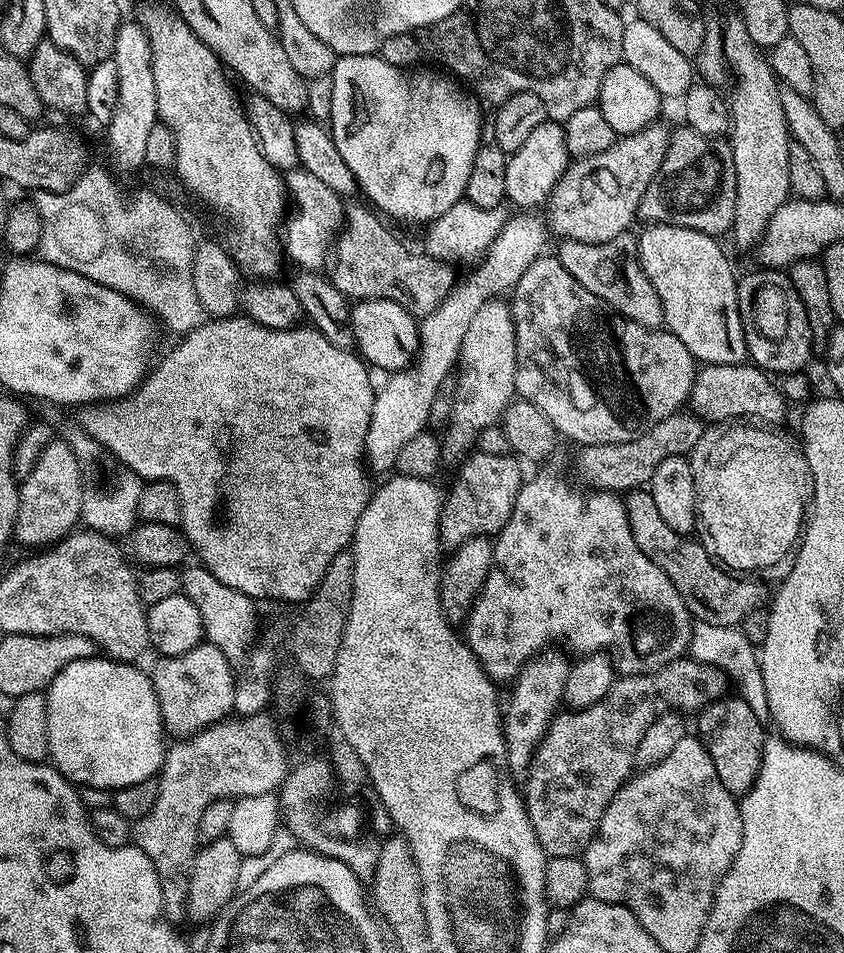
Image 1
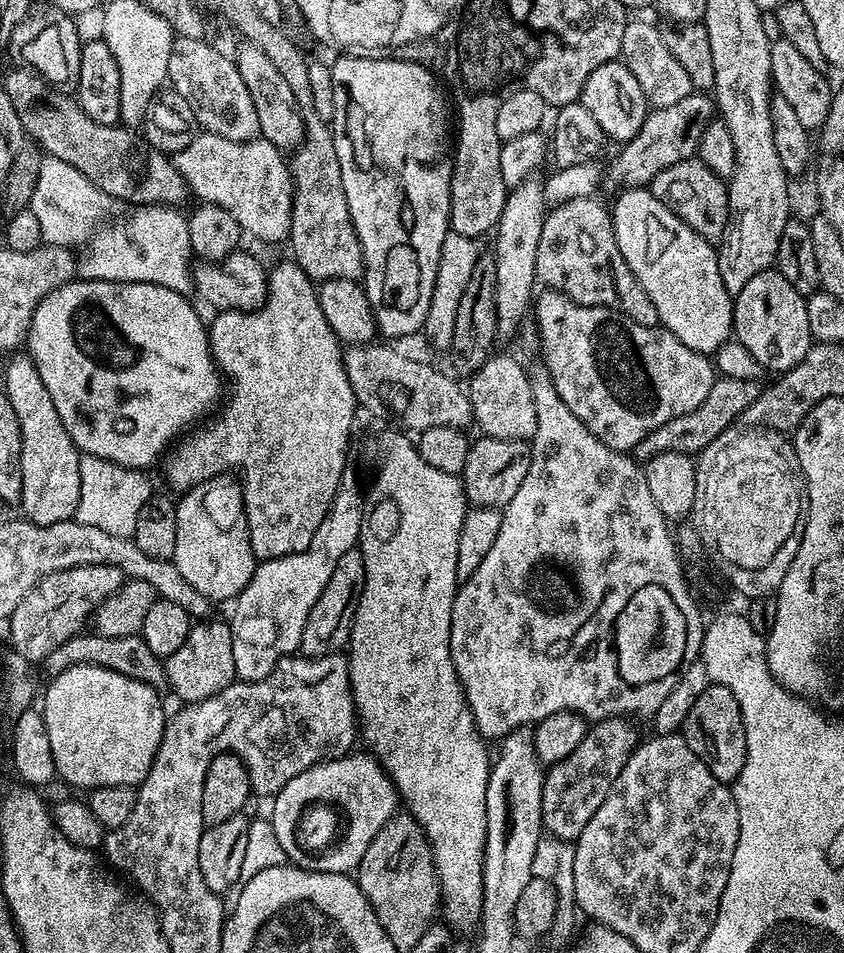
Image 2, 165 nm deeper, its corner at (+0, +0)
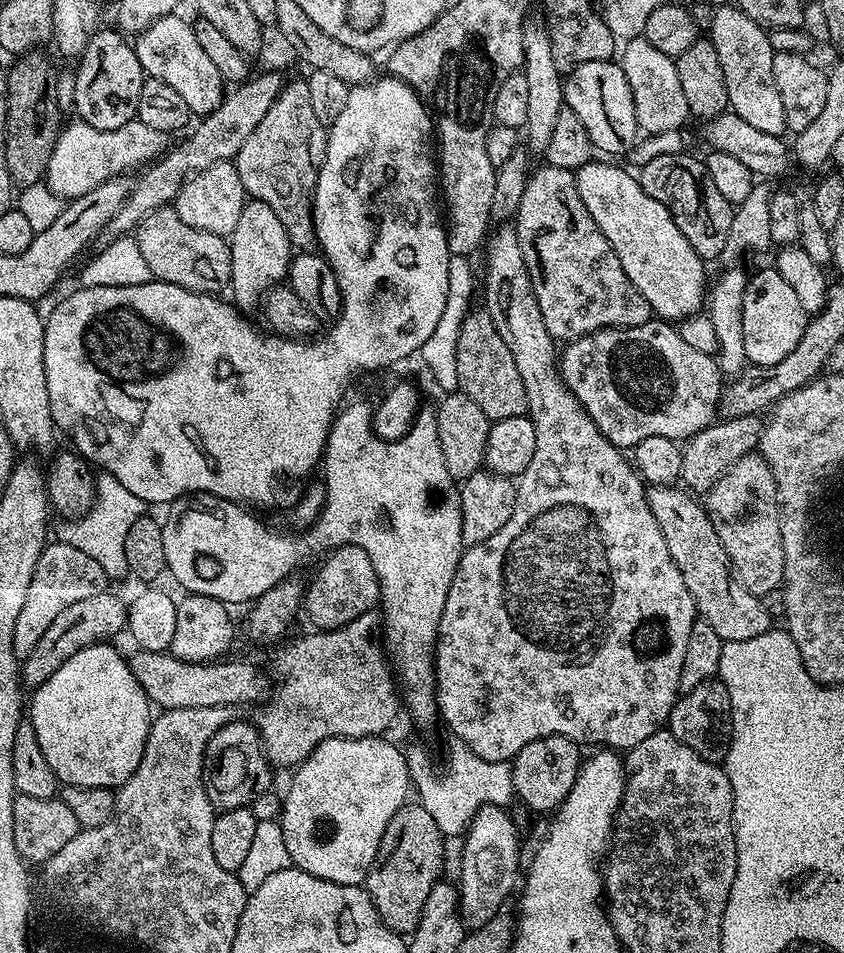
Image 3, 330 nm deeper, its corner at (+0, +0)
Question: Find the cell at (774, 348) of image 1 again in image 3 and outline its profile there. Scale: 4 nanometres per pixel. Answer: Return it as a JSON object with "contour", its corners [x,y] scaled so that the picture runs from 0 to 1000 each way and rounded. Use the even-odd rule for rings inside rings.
{"contour":[[[910,279],[902,285],[892,284],[887,289],[879,317],[879,355],[884,358],[887,383],[917,384],[927,380],[927,376],[931,376],[931,371],[945,363],[959,335],[959,327],[950,325],[942,305],[917,279]]]}

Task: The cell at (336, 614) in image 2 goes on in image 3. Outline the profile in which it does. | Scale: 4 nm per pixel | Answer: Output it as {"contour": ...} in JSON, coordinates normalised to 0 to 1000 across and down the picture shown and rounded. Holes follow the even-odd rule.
{"contour":[[[406,571],[404,575],[392,576],[383,588],[384,593],[376,598],[374,605],[363,613],[358,642],[365,645],[371,660],[393,663],[410,657],[410,653],[419,653],[424,644],[434,644],[449,635],[450,612],[448,602],[443,602],[443,590],[438,590],[438,581],[434,581],[429,573]]]}

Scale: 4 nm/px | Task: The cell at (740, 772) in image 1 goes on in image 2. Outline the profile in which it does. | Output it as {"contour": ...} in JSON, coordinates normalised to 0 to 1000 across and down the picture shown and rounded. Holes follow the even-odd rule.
{"contour":[[[840,717],[822,741],[818,741],[818,749],[813,749],[813,758],[808,765],[813,783],[839,802],[841,812],[860,824],[879,812],[879,804],[884,804],[884,766],[879,758],[879,745],[874,741],[874,732],[860,724],[860,720]]]}

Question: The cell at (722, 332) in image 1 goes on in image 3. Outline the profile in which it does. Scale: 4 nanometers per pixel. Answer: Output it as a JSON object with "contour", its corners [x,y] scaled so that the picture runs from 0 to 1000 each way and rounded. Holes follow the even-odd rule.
{"contour":[[[703,170],[682,177],[685,208],[690,208],[694,220],[699,220],[699,229],[709,233],[709,241],[718,246],[718,254],[723,254],[727,267],[732,267],[732,275],[737,275],[737,283],[742,283],[742,292],[746,292],[746,296],[756,300],[761,313],[765,313],[765,317],[781,335],[788,338],[805,338],[826,331],[836,319],[834,270],[825,265],[818,254],[813,254],[813,246],[803,241],[794,220],[789,220],[784,212],[770,208],[770,204],[761,199],[757,188],[750,182],[748,185],[742,177],[733,176],[730,173],[733,171],[720,171],[725,172]]]}

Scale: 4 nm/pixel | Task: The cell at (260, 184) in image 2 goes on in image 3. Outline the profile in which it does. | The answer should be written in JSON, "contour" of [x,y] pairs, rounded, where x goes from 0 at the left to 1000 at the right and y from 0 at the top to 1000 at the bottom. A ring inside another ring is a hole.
{"contour":[[[160,125],[140,132],[140,136],[116,136],[98,128],[89,128],[75,135],[66,146],[55,182],[57,198],[72,211],[91,210],[97,204],[107,204],[111,195],[121,195],[136,185],[155,182],[155,176],[169,177],[188,168],[201,155],[200,140],[182,136],[173,128]]]}

